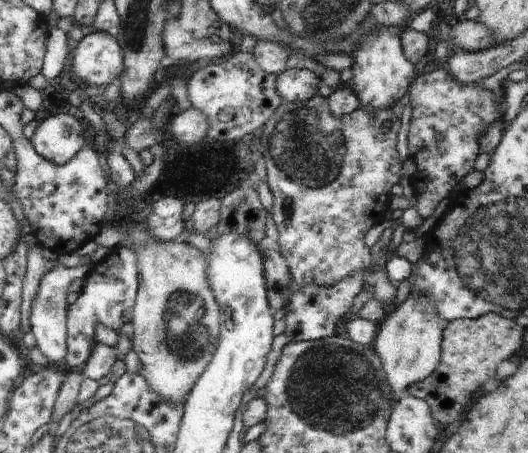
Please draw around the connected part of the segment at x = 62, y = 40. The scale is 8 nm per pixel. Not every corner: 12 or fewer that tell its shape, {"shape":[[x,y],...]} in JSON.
{"shape":[[49,28],[41,74],[58,77],[73,46],[62,29]]}

